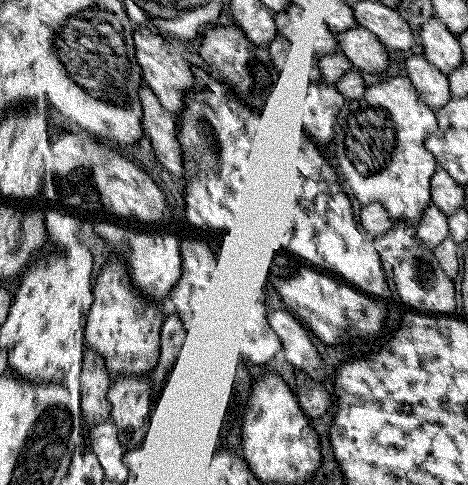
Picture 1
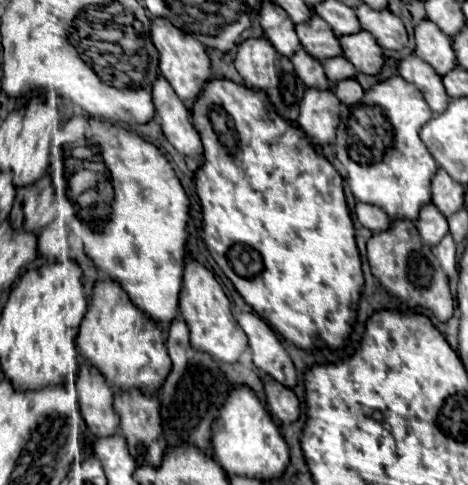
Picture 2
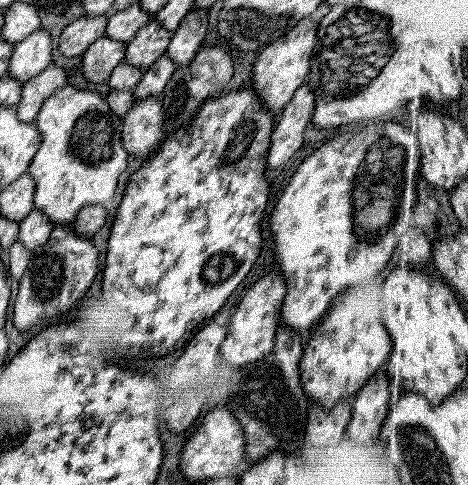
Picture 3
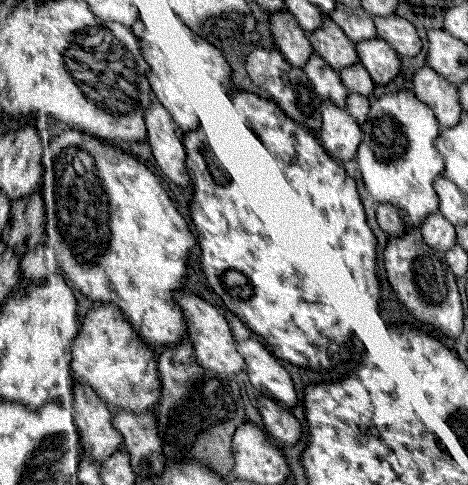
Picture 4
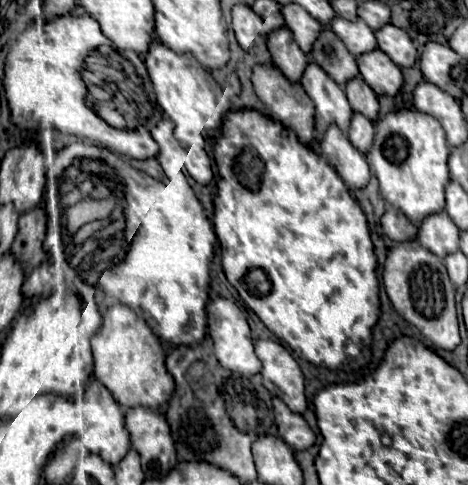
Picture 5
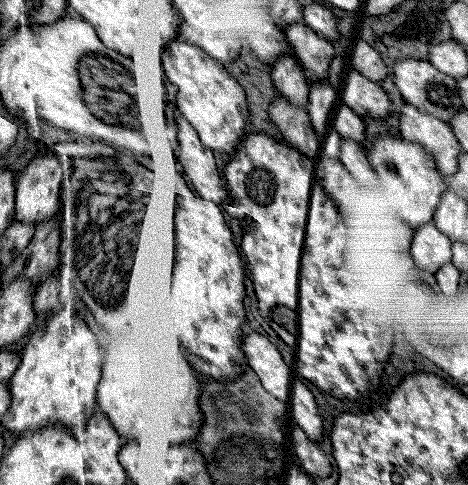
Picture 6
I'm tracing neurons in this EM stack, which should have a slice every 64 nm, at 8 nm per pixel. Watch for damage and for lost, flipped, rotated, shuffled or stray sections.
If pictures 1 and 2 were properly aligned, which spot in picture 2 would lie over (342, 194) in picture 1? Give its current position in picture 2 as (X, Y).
(332, 182)

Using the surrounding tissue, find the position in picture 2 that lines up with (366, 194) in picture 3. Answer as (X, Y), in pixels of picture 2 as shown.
(101, 194)

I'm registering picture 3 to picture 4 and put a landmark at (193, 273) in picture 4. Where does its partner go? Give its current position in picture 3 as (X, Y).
(263, 265)

